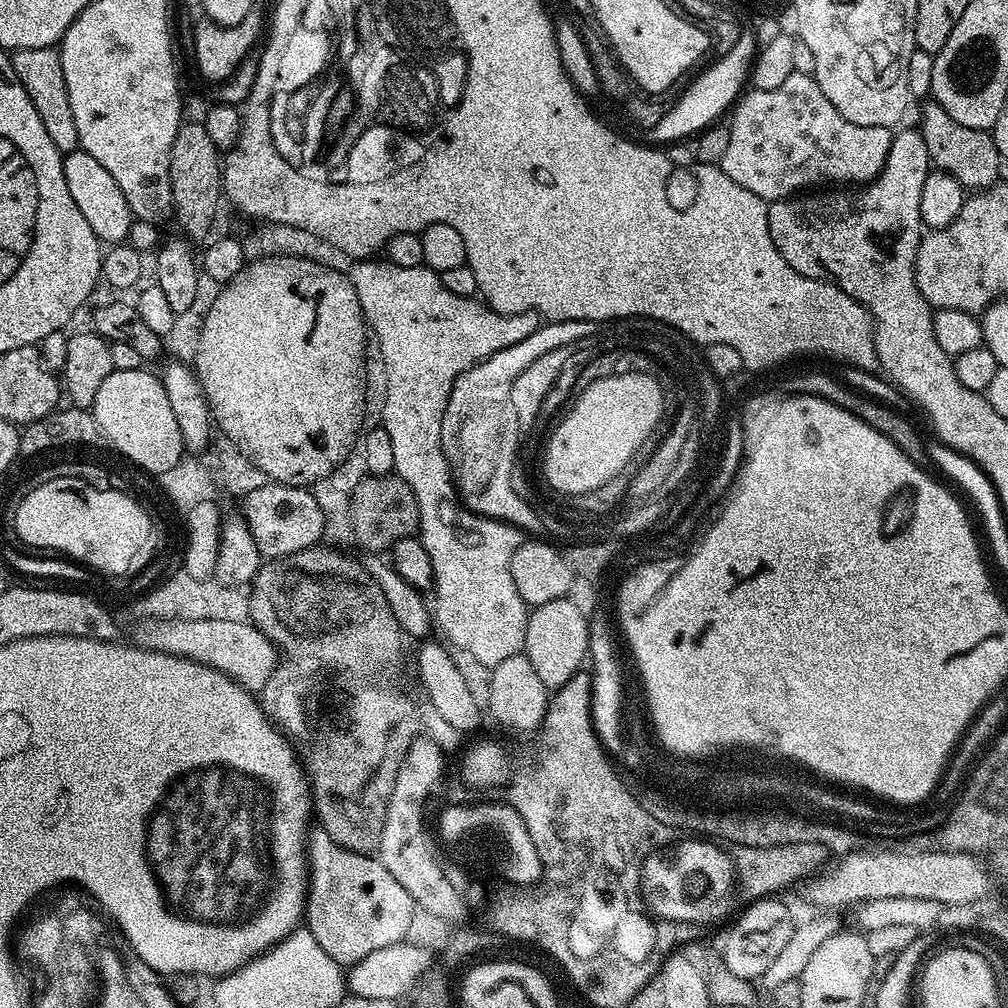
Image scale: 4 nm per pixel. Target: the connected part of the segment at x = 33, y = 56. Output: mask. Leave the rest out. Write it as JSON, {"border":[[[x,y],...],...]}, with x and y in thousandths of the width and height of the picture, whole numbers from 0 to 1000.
{"border":[[[55,47],[17,48],[11,58],[26,93],[30,93],[30,101],[34,101],[34,109],[38,109],[38,117],[42,117],[42,125],[46,125],[46,133],[50,133],[50,141],[54,141],[62,153],[76,150],[79,147],[77,124],[73,122],[73,109],[69,109],[69,93],[65,89],[65,73],[62,73],[59,51]]]}

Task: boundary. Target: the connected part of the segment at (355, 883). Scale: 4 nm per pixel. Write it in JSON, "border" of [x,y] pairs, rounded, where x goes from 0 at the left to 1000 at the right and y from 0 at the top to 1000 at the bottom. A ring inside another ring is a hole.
{"border":[[[313,819],[304,829],[304,860],[306,863],[306,891],[302,898],[302,913],[315,931],[315,938],[327,946],[338,958],[348,958],[359,954],[371,942],[379,942],[379,938],[391,938],[398,936],[408,926],[409,915],[414,912],[413,896],[403,887],[391,867],[383,863],[383,859],[372,848],[359,845],[348,845],[335,839],[323,827],[323,823]]]}

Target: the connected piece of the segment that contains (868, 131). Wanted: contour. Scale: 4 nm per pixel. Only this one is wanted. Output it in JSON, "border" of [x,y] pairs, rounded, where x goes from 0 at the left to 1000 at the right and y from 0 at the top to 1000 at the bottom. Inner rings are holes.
{"border":[[[786,71],[770,89],[739,90],[725,108],[725,115],[726,119],[722,123],[724,141],[720,141],[720,153],[716,153],[712,165],[720,177],[732,181],[732,185],[744,188],[744,192],[752,192],[752,196],[759,200],[789,195],[805,188],[802,187],[805,183],[856,185],[862,179],[868,179],[879,165],[887,134],[885,127],[851,125],[835,117],[835,113],[827,109],[827,101],[815,93],[809,74],[801,75],[791,71]]]}

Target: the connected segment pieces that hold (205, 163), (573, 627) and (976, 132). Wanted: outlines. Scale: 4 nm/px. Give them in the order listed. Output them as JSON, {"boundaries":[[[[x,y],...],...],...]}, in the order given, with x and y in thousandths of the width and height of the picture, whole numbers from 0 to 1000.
{"boundaries":[[[[180,122],[177,133],[173,133],[169,185],[173,192],[174,221],[179,221],[188,235],[204,233],[218,210],[218,198],[220,202],[220,151],[208,141],[208,133],[204,133],[201,123]]],[[[551,595],[541,599],[531,600],[524,608],[524,620],[522,621],[522,633],[520,634],[519,650],[523,651],[526,661],[530,661],[534,673],[538,673],[538,681],[545,685],[551,685],[569,673],[571,667],[576,666],[577,653],[583,648],[584,612],[579,611],[564,595]]],[[[922,101],[913,111],[911,130],[915,141],[919,141],[921,158],[932,170],[950,177],[957,188],[975,188],[984,186],[993,178],[994,160],[992,151],[984,140],[983,130],[975,127],[954,125],[954,121],[946,121],[942,113],[933,103]]]]}

